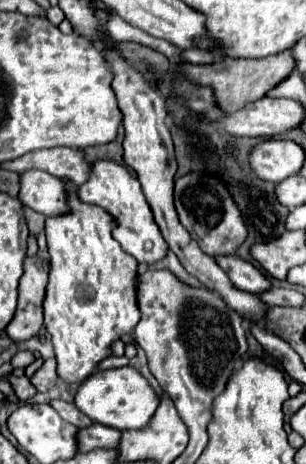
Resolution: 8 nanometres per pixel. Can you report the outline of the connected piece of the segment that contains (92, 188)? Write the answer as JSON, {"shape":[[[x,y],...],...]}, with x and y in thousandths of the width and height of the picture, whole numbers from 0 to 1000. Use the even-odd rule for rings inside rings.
{"shape":[[[314,345],[301,353],[294,384],[268,401],[255,401],[248,422],[261,435],[314,440],[314,444],[340,448],[366,470],[379,470],[386,487],[366,496],[373,513],[392,522],[399,539],[418,543],[425,552],[438,552],[458,569],[497,569],[497,565],[536,556],[549,526],[529,513],[516,483],[503,478],[497,453],[490,453],[484,435],[471,431],[451,384],[431,379],[412,358],[399,358],[373,345]]]}

